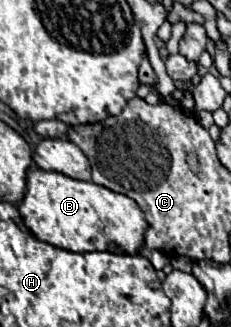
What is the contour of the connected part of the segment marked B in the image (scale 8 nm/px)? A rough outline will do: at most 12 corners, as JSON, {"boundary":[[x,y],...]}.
{"boundary":[[31,166],[17,206],[43,242],[137,254],[135,200]]}

